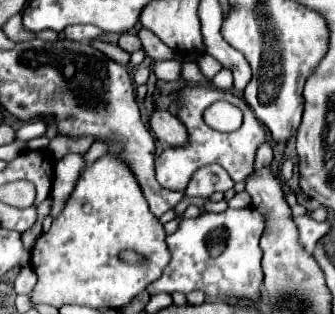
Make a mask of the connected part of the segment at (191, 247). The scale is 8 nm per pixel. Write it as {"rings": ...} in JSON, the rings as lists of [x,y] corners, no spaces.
{"rings":[[[227,208],[221,214],[203,212],[197,218],[183,220],[179,230],[167,236],[171,262],[163,276],[147,286],[149,294],[203,290],[207,296],[245,296],[259,298],[263,284],[259,238],[265,228],[263,216],[253,208]]]}

